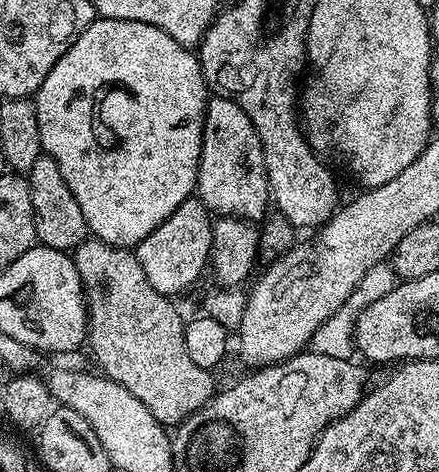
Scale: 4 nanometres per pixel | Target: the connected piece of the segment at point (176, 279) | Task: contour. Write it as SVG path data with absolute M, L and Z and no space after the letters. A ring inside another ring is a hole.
M192 195L156 231L147 235L136 246L138 262L144 267L144 275L156 291L160 291L166 297L177 298L177 293L185 291L189 285L198 281L202 272L207 272L210 260L210 248L212 247L212 214L206 204Z

